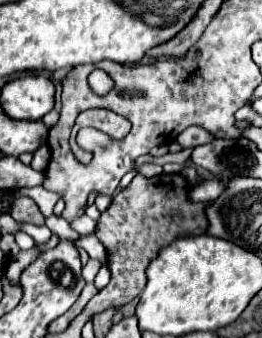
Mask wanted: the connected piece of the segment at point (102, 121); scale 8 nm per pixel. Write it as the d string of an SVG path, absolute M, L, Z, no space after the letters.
M90 109L90 111L84 111L78 115L76 119L76 125L72 128L69 143L74 151L74 155L82 161L82 163L88 163L92 159L92 153L90 151L84 151L82 147L78 147L76 143L76 135L83 127L94 124L93 126L100 131L110 135L112 139L124 139L126 133L130 133L130 121L116 115L116 113L110 113L110 111L104 111L104 109Z

